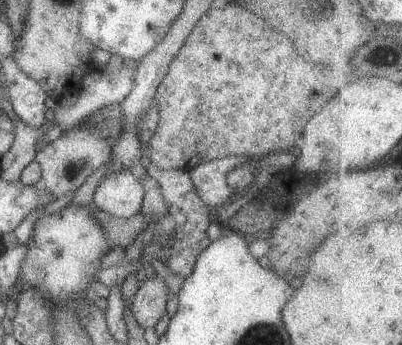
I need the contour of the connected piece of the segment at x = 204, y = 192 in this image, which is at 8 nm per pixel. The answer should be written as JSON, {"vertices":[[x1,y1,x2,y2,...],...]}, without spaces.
{"vertices":[[227,156,198,164,189,171,199,198,214,211,233,199,235,192,226,183,227,173,237,166,249,165,244,157]]}

